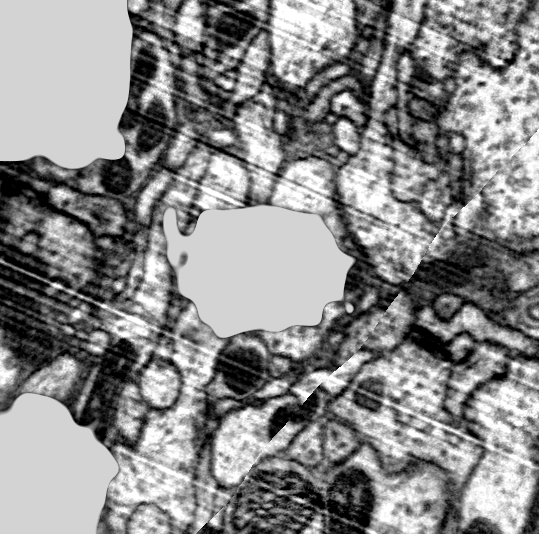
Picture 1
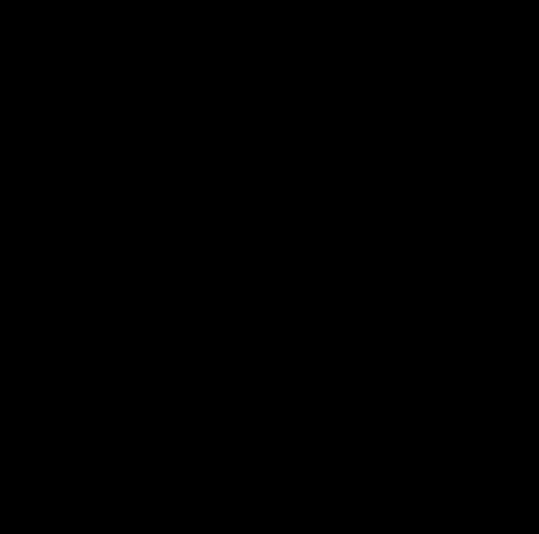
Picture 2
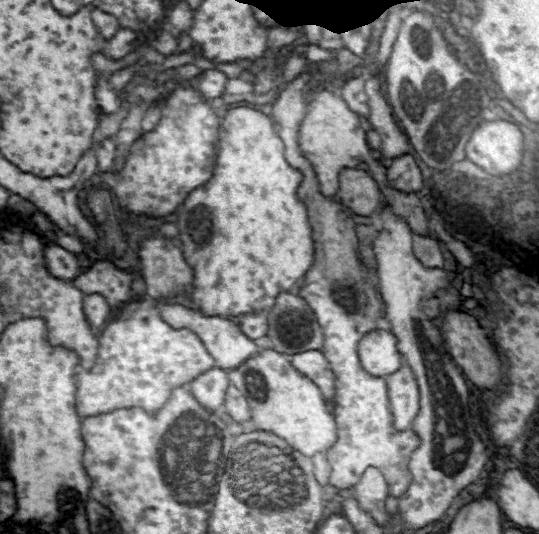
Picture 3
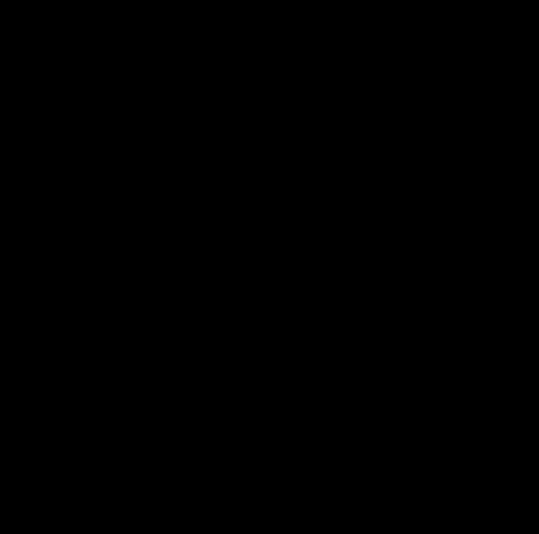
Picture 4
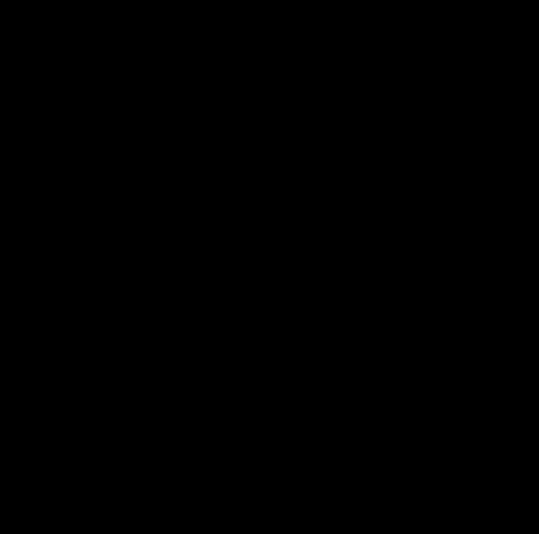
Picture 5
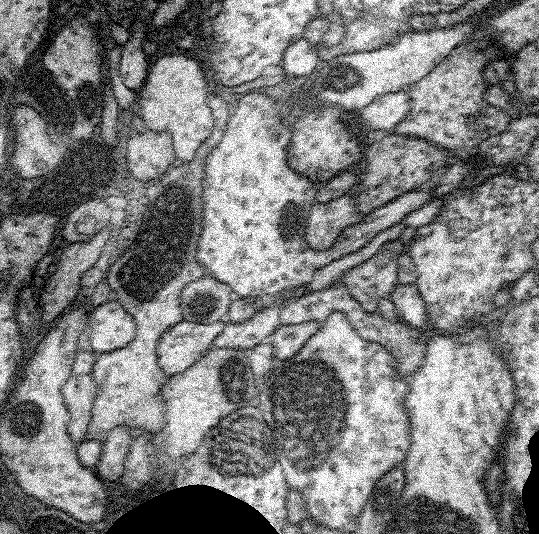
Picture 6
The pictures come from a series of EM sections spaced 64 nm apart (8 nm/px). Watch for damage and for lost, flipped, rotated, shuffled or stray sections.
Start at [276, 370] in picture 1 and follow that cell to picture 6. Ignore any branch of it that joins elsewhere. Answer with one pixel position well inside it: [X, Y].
[240, 312]

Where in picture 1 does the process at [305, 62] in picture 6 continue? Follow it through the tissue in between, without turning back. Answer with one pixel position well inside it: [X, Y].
[347, 137]

